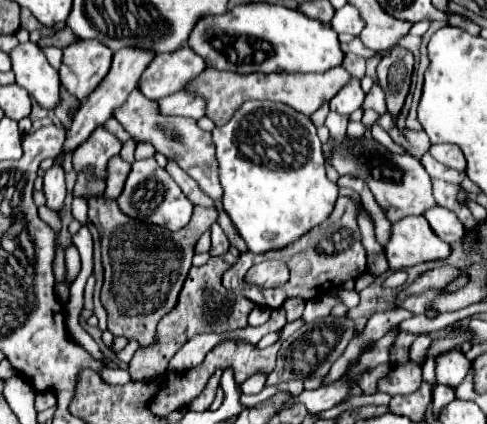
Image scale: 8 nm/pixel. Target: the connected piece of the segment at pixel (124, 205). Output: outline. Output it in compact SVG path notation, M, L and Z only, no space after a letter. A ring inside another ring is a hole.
M156 159L134 161L132 171L126 179L126 185L124 185L122 193L118 195L116 203L122 209L122 213L126 213L128 217L134 217L140 221L150 221L150 223L166 227L170 231L182 229L190 221L190 215L194 209L194 203L182 193L182 189L170 177L170 173L156 163Z

